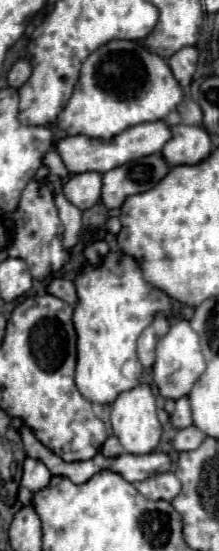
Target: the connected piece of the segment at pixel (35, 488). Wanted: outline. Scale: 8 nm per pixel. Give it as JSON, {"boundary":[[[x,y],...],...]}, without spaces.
{"boundary":[[[26,458],[24,476],[22,476],[22,486],[24,488],[28,488],[30,492],[40,492],[42,488],[46,488],[50,478],[52,478],[52,474],[48,472],[48,468],[40,460]]]}

